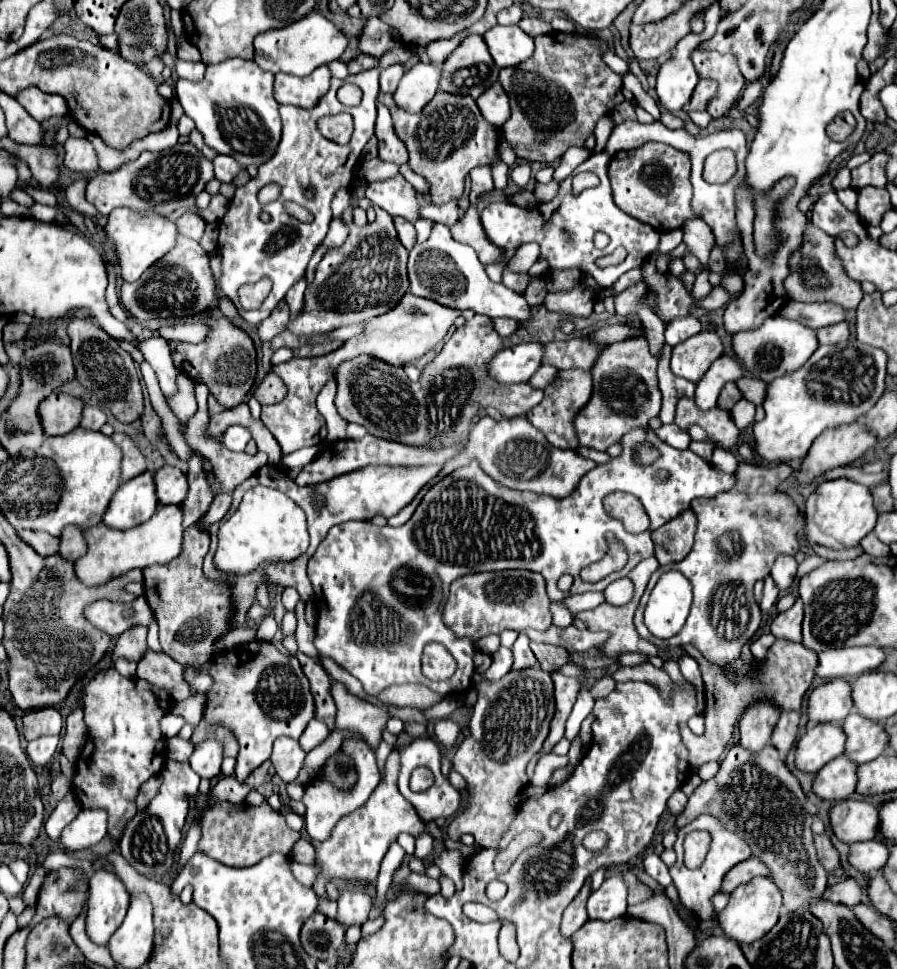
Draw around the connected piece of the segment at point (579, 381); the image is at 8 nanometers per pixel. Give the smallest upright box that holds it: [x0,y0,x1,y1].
[529,370,591,450]

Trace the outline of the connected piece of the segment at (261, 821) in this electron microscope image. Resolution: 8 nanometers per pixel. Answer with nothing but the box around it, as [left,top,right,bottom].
[199,802,301,868]

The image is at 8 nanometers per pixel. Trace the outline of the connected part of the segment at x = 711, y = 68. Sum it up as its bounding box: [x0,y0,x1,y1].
[691,50,745,118]

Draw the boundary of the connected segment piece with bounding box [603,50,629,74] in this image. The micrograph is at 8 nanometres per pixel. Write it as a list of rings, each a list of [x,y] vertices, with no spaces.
[[[607,50],[607,52],[603,52],[603,60],[605,60],[605,64],[611,68],[611,70],[615,70],[615,72],[629,72],[629,66],[627,66],[627,62],[623,62],[613,50]]]

